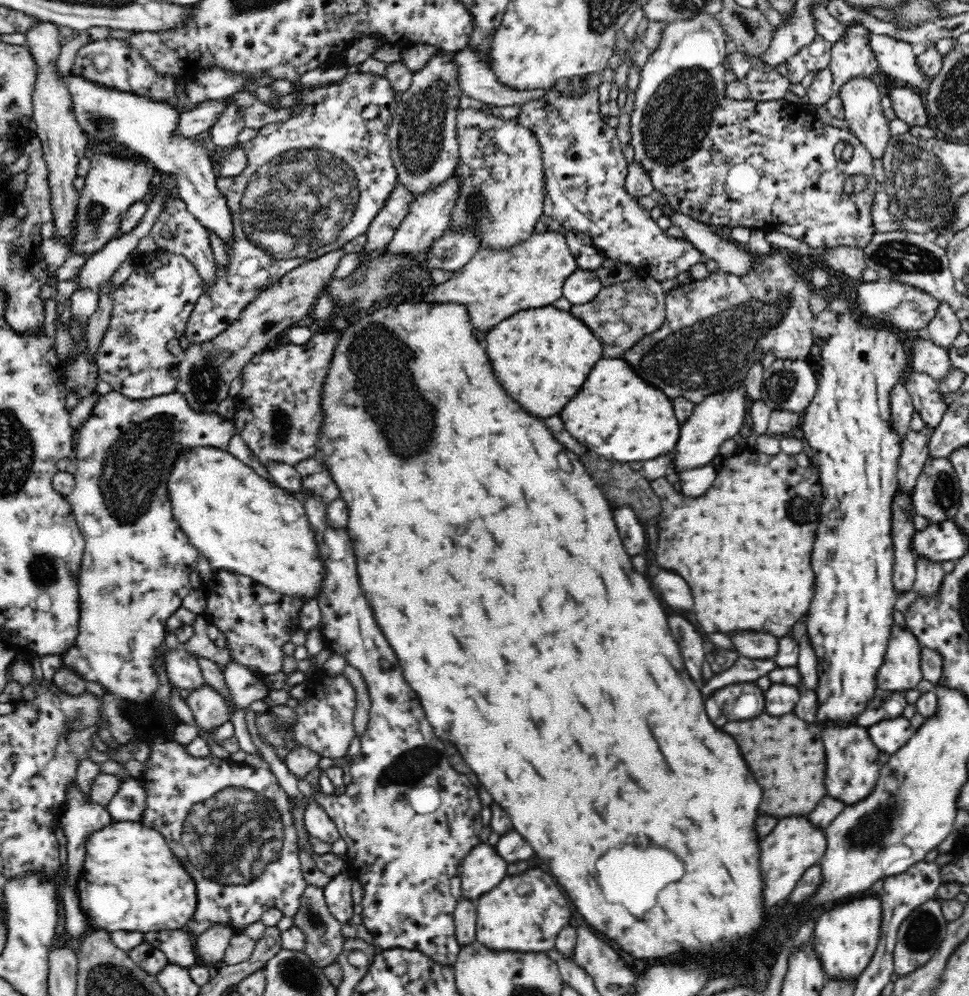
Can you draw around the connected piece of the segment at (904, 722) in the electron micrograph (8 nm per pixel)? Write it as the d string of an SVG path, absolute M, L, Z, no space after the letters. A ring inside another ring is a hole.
M902 716L895 719L881 720L868 728L870 741L874 742L879 751L894 754L906 745L915 733L910 719Z

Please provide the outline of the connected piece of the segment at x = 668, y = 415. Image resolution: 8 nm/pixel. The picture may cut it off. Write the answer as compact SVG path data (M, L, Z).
M604 358L598 364L584 384L584 392L562 412L566 430L588 450L620 462L642 462L672 452L680 438L681 422L674 416L670 398L646 384L624 360Z

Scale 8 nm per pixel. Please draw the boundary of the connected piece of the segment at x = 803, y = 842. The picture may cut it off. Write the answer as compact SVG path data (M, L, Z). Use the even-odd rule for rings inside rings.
M792 815L778 819L774 830L760 842L760 866L764 881L766 906L778 905L790 896L808 868L818 865L826 852L826 835L820 827L814 827L807 816Z

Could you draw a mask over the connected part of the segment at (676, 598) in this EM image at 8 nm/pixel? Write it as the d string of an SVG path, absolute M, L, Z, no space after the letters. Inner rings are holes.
M660 572L652 578L654 588L660 592L660 598L676 610L690 610L692 608L692 594L686 580L672 572Z

